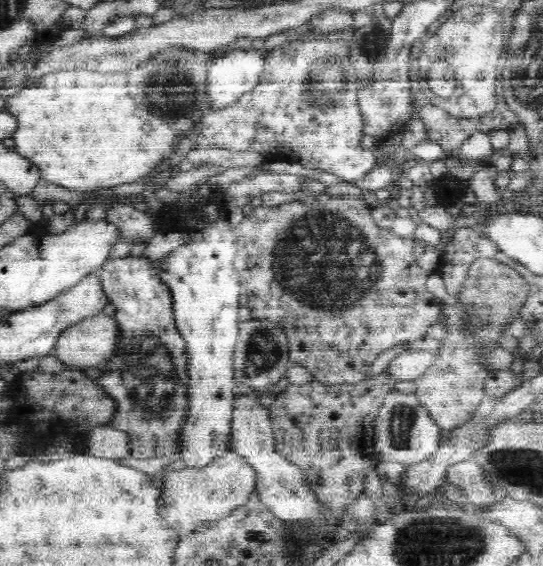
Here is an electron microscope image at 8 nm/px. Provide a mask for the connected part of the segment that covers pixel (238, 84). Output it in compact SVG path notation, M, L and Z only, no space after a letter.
M223 49L210 63L208 94L212 108L221 109L253 90L261 82L265 67L262 49Z

